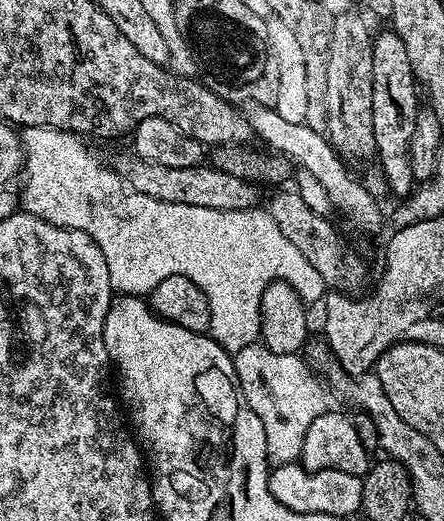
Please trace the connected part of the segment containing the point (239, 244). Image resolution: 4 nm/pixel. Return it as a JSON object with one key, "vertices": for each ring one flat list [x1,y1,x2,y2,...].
{"vertices":[[26,128,23,129,22,139,24,141,24,166,22,169,22,187,18,192,18,200,22,205,23,211,29,212,32,216,42,218,59,228,73,228,74,230,82,230,86,234,90,234,90,238,94,238,94,242,102,250,102,254,106,258,106,266,110,270,110,286,113,293,143,297,145,294,150,294,156,288,158,282,162,282,162,278,170,278,171,276,190,278,190,282,194,282,194,286,198,286,202,290,202,294,206,294,206,298,210,302,210,326,208,327,208,332,212,339,217,340,230,354,255,344,261,339,260,303,262,302,262,294,268,284,275,280,285,280,300,295,305,305,319,305,323,301,326,295,326,286,322,282,322,274,318,274,318,270,314,270,314,266,310,266,310,262,306,262,306,257,298,251,298,246,294,246,286,238,286,234,282,234,282,230,278,230,278,222,274,222,274,218,270,218,267,210,261,210,259,207,247,208,241,212,238,210,210,210,206,206,186,206,178,202,162,202,158,198,150,198,141,192,132,191,120,179,115,170,109,167,105,161,104,165,80,141,83,139,75,132,61,132,59,128]]}

